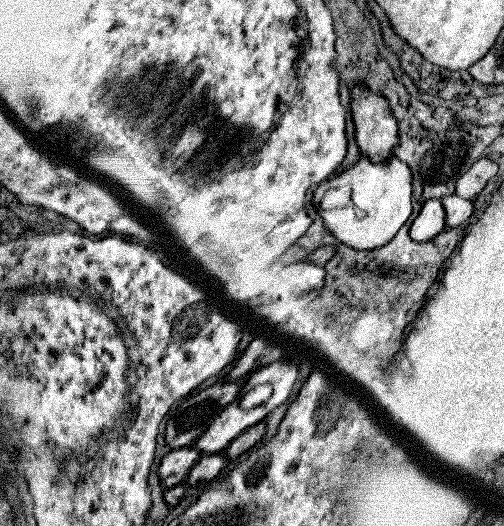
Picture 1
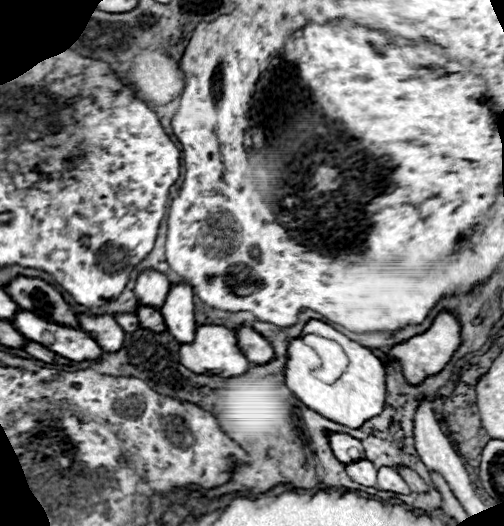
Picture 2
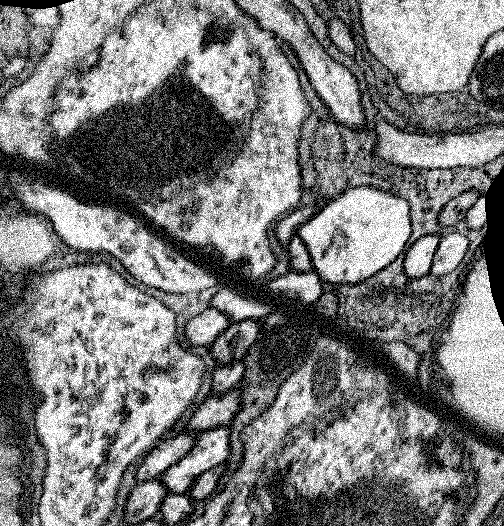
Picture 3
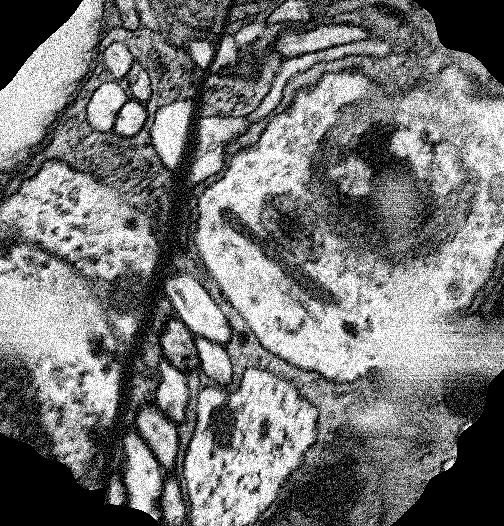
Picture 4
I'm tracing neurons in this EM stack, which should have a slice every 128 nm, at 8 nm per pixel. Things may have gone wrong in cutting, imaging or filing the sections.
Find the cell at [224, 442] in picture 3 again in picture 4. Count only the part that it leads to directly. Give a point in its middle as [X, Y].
[144, 474]

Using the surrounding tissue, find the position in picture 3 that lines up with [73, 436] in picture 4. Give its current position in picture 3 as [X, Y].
[270, 500]

